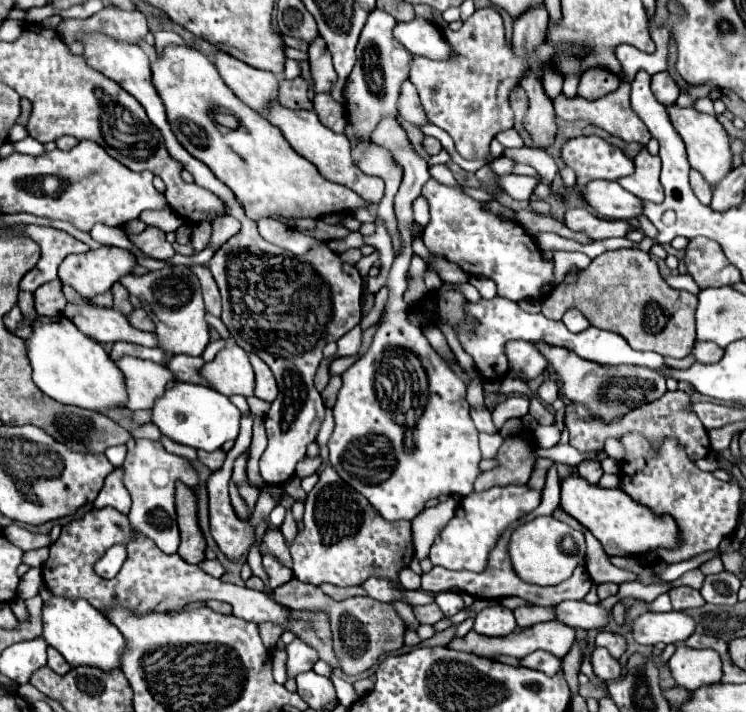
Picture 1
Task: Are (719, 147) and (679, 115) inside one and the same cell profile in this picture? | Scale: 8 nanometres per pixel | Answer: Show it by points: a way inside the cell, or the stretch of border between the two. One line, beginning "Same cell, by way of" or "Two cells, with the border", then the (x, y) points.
Same cell, by way of (698, 129)

